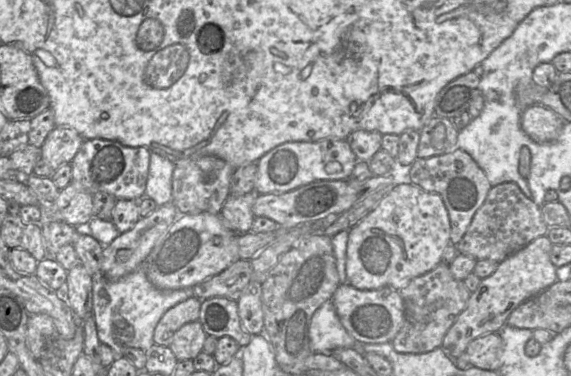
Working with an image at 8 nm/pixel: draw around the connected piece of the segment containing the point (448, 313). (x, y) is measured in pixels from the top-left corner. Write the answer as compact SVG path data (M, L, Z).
M442 262L398 291L404 301L404 323L391 343L400 353L427 353L441 347L445 334L467 306L471 294L463 281L452 276L449 265Z

